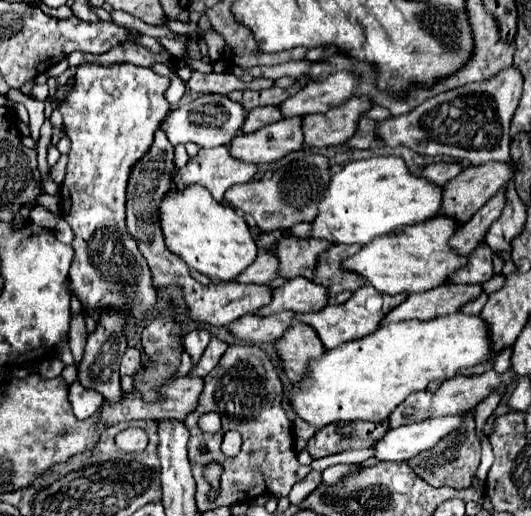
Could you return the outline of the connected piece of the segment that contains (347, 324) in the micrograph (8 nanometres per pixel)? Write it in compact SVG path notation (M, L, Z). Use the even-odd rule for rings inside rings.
M365 284L365 286L359 288L357 292L353 292L353 296L351 296L345 304L341 304L341 306L329 304L329 306L325 306L325 308L319 310L319 312L309 312L309 314L303 314L303 316L297 316L297 320L313 326L313 328L317 330L321 342L325 344L325 348L331 350L331 348L337 348L337 346L345 344L345 342L351 342L351 340L357 340L357 338L363 338L363 336L369 336L371 332L375 332L375 330L379 328L379 322L381 322L395 306L399 306L405 298L407 298L407 294L389 296L389 294L377 292L373 286ZM373 296L375 296L375 302L377 302L377 304L375 304L375 306L373 306L373 304L369 306L369 298L373 298Z

